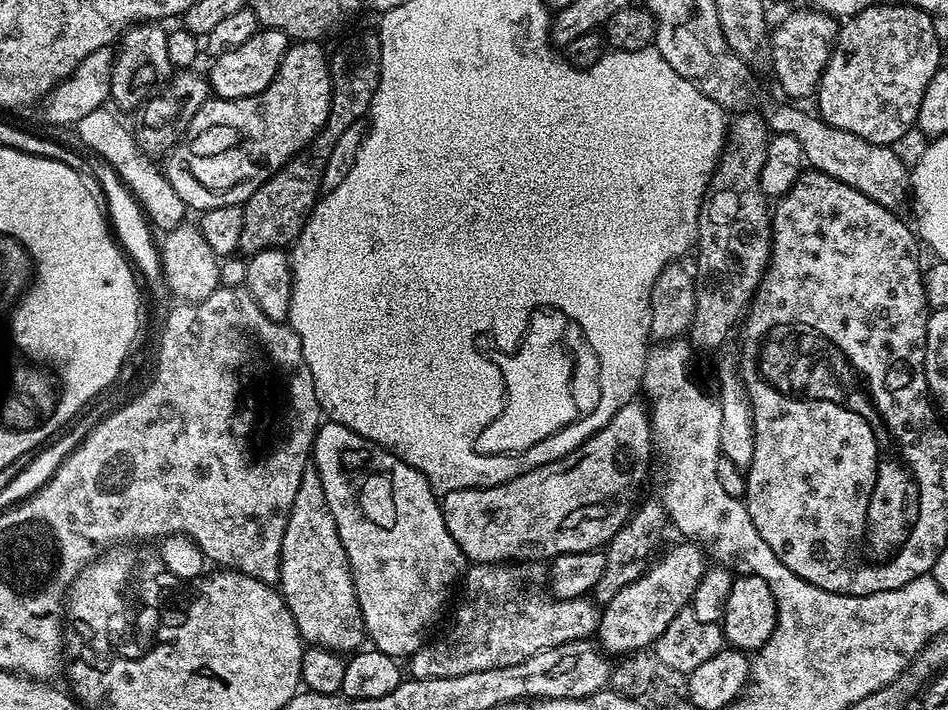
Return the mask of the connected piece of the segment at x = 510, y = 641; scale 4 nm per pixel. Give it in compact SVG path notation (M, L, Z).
M516 562L472 564L462 576L464 597L456 608L456 621L453 622L452 629L441 640L433 639L412 653L407 661L408 668L412 671L409 672L411 679L454 678L462 674L474 674L478 670L498 670L502 666L514 666L542 650L562 646L571 640L589 639L599 629L601 609L591 599L550 598L544 602L544 594L531 588L532 580L524 568L527 567Z

